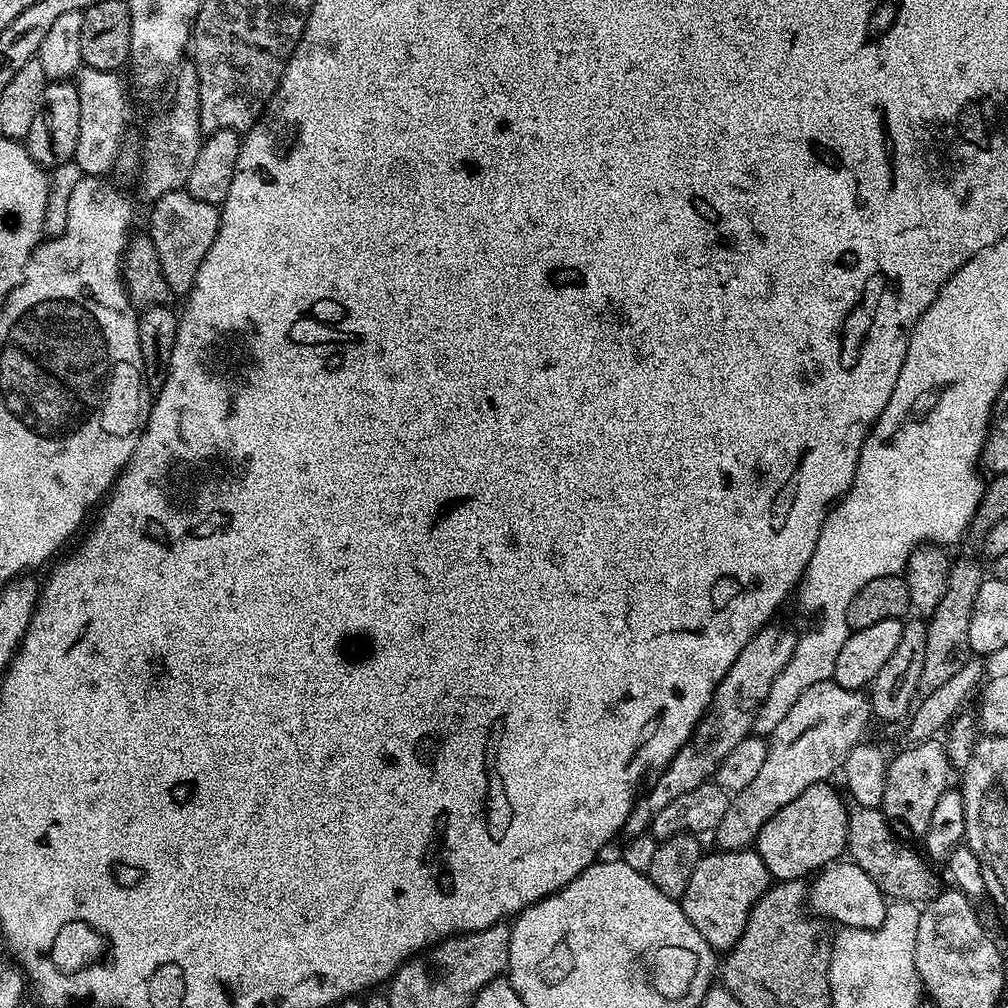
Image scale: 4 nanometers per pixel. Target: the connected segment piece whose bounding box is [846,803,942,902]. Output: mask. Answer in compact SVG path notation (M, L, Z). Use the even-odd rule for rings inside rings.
M853 803L848 809L848 847L847 855L884 892L885 897L896 902L928 902L933 896L940 895L942 885L932 873L933 865L923 855L919 856L908 844L903 844L901 837L888 823L880 808L871 808Z

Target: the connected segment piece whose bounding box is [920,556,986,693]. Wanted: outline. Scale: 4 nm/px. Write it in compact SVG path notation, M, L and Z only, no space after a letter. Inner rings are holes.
M972 556L955 557L952 560L950 578L946 586L946 594L942 594L942 602L927 617L926 623L926 662L922 662L922 678L920 692L933 692L943 686L966 666L973 655L970 646L970 614L974 608L974 598L978 598L978 586L986 579L986 572Z

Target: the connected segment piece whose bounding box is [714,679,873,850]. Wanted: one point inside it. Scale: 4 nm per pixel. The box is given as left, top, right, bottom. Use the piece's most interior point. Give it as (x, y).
(809, 745)

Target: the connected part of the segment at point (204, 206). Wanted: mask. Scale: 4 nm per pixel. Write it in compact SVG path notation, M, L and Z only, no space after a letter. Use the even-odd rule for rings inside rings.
M186 190L162 194L162 198L155 200L151 208L146 232L154 242L154 250L158 250L162 274L170 286L173 297L187 297L188 291L194 286L198 266L202 266L202 258L206 258L218 234L220 208L208 202L198 202Z

